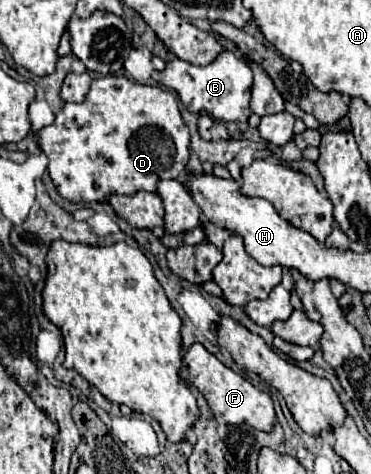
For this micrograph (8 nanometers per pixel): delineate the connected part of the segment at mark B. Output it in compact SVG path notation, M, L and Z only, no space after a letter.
M224 50L216 56L214 62L206 66L196 66L182 62L178 58L170 60L162 72L152 72L152 78L166 88L178 92L180 102L188 112L200 114L206 112L220 122L246 122L250 116L250 90L252 90L252 70L236 54Z

